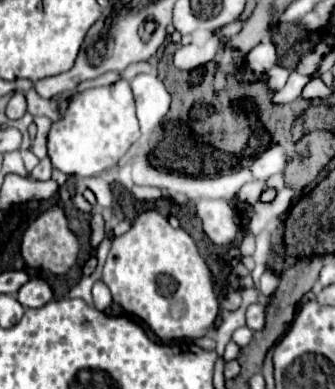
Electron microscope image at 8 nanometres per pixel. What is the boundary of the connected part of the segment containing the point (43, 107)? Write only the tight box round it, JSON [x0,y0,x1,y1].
[26,89,61,121]

